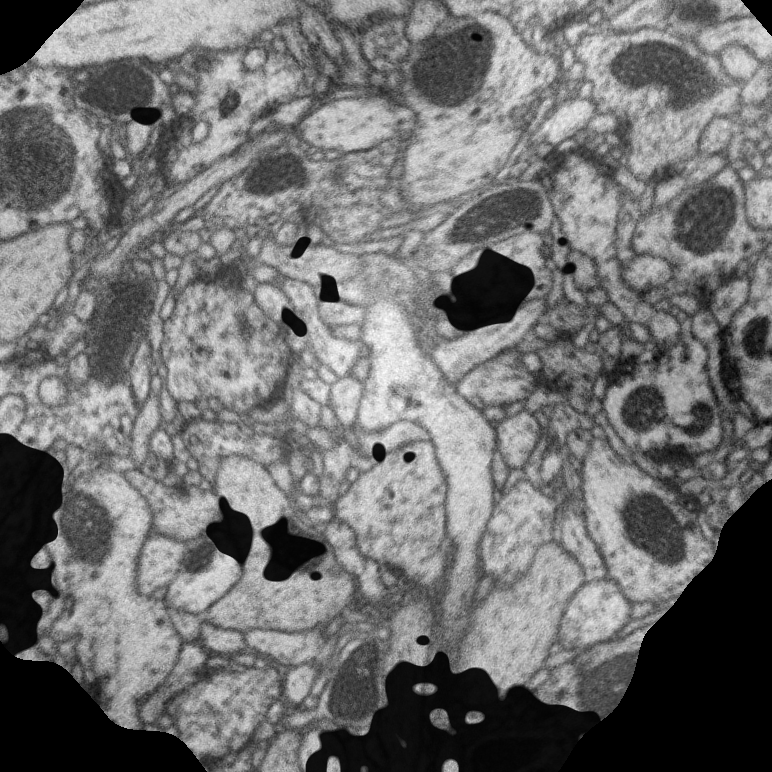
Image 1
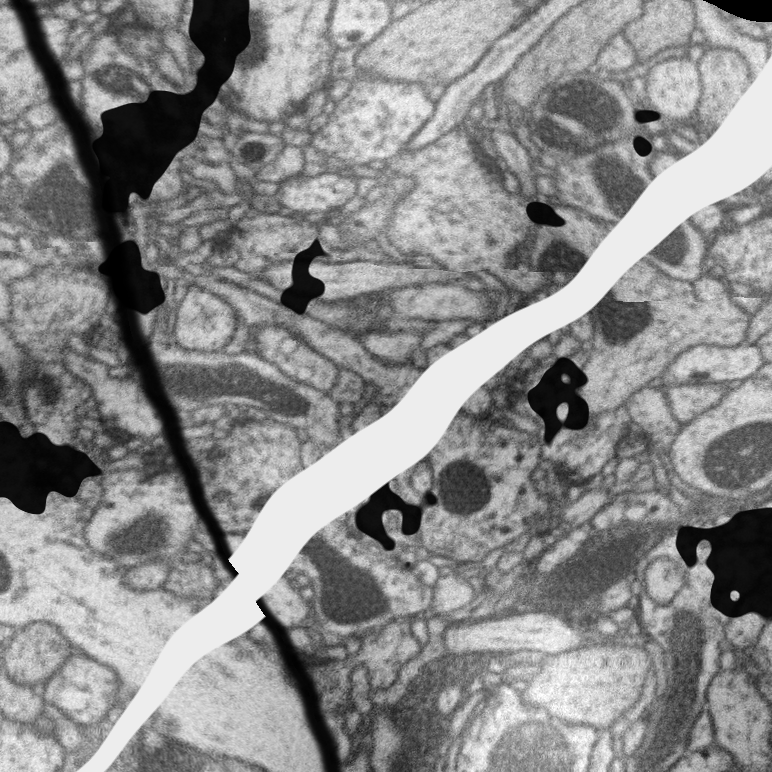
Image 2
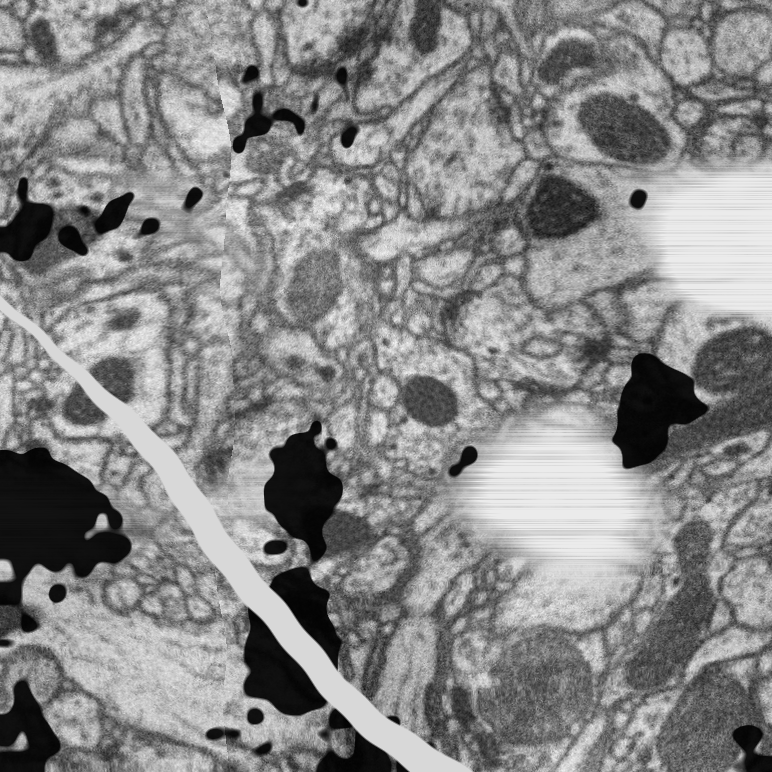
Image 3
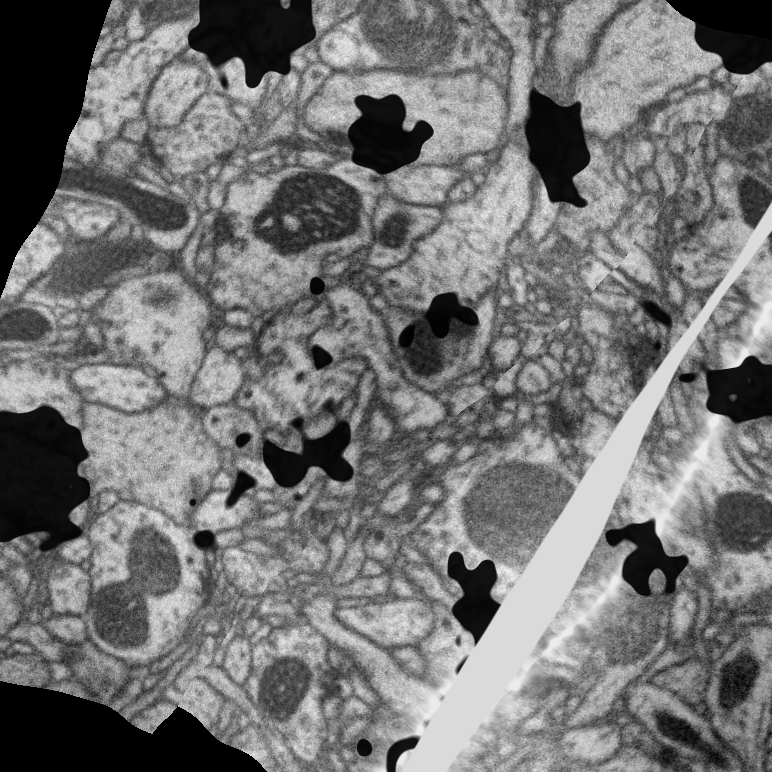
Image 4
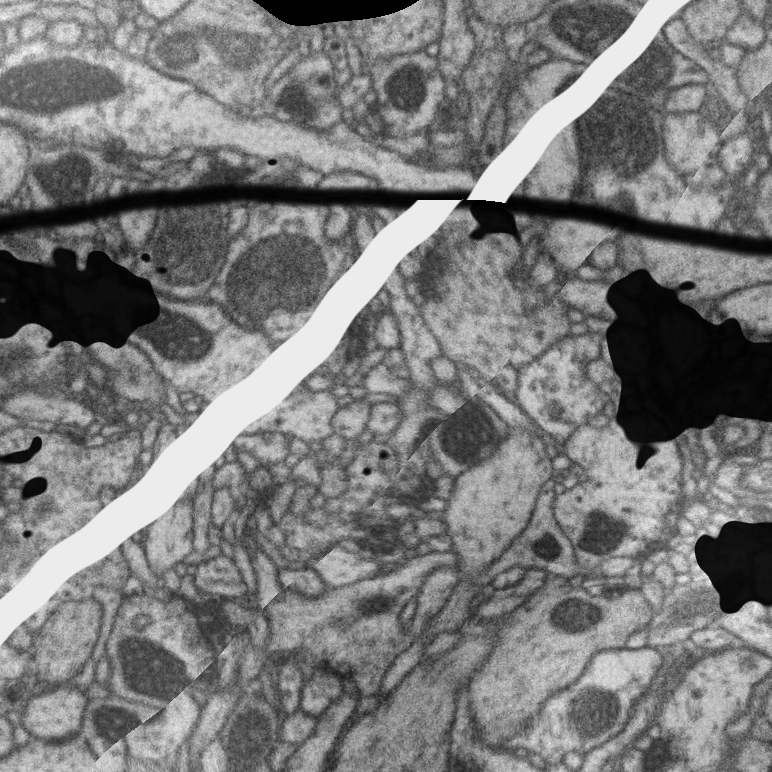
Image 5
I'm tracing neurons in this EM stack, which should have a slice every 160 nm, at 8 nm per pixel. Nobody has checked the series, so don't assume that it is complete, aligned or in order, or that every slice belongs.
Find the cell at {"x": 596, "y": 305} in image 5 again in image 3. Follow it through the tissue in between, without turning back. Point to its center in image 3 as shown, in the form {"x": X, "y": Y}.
{"x": 438, "y": 271}

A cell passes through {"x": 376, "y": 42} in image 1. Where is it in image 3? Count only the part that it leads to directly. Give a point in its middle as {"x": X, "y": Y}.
{"x": 170, "y": 605}

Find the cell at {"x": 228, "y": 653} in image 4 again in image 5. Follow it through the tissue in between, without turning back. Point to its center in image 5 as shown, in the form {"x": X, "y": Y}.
{"x": 457, "y": 45}

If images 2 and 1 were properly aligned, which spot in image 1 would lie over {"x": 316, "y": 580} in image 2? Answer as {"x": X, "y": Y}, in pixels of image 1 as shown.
{"x": 311, "y": 164}

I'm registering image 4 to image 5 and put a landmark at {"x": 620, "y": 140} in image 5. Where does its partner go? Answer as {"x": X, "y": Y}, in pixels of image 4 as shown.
{"x": 127, "y": 614}

